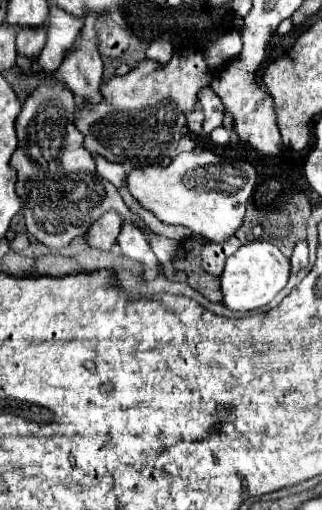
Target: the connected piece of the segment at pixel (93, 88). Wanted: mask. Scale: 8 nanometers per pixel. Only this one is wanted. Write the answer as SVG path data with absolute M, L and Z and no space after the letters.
M79 35L77 43L73 43L73 51L57 73L73 93L93 103L101 101L99 87L103 83L103 63L97 47L99 39L83 39L83 35Z

